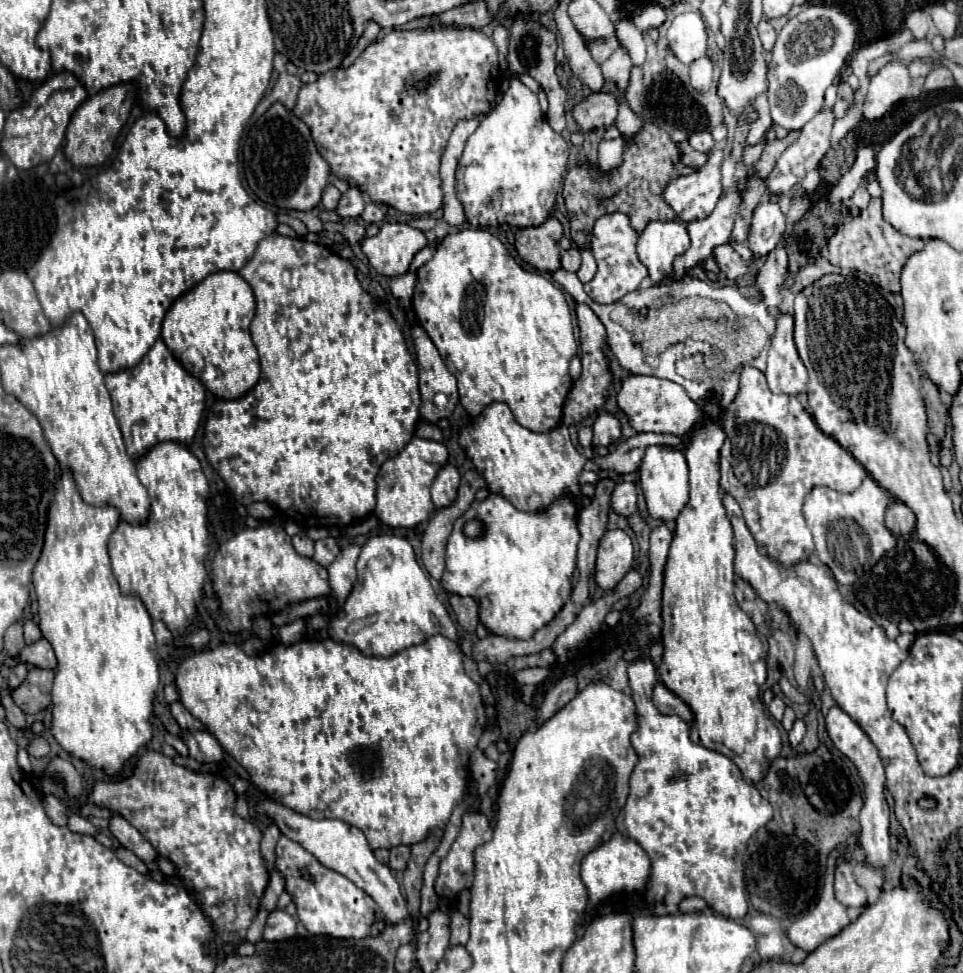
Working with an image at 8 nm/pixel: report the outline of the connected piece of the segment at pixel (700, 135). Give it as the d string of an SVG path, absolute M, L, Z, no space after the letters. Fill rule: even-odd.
M705 130L705 132L695 132L695 134L691 134L689 136L689 144L697 150L697 152L705 152L705 154L709 154L711 150L713 150L713 146L715 146L715 142L713 142L713 138L711 138L711 134Z

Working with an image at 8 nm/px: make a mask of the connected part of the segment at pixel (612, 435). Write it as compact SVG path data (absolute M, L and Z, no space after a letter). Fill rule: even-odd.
M601 414L597 422L593 424L593 447L609 446L611 442L619 440L621 436L621 424L615 416L611 414Z

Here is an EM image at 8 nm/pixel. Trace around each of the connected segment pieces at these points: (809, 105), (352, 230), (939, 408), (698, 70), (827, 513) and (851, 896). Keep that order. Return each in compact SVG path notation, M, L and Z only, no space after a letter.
M805 6L779 32L769 64L769 106L777 126L801 130L823 108L827 88L841 74L859 42L859 24L843 6Z
M349 220L349 222L345 224L345 228L343 228L343 238L345 238L345 242L347 242L349 246L359 244L359 242L365 238L365 228L363 228L361 224Z
M921 378L921 394L925 398L925 408L927 408L927 420L929 420L929 434L927 442L931 446L939 444L945 438L945 428L947 428L947 408L941 400L939 388L927 378Z
M709 56L697 58L697 62L691 64L689 76L691 76L691 84L695 90L701 90L701 92L709 90L711 82L713 82L713 64L711 64Z
M867 476L861 488L851 494L841 494L827 486L815 486L805 496L803 514L815 538L815 552L819 560L831 568L839 584L853 584L863 576L864 560L867 572L887 550L895 548L896 538L885 526L888 495L871 476Z
M843 862L835 870L835 898L845 906L865 906L867 898L863 888L853 882L853 866Z

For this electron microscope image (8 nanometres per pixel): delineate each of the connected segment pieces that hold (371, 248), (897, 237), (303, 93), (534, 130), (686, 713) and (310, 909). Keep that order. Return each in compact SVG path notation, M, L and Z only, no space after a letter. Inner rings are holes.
M385 222L377 236L363 240L361 250L379 274L393 278L405 274L413 256L425 246L427 238L423 232L407 224Z
M871 198L869 208L867 208L867 228L865 228L865 212L861 212L855 222L849 222L849 228L843 224L841 230L829 238L829 262L839 268L847 270L859 270L867 272L877 286L889 292L899 292L899 274L905 264L905 260L921 250L925 244L921 238L909 238L901 234L899 230L893 230L889 222L885 222L883 212L881 212L881 198ZM849 230L849 234L847 234Z
M453 26L427 28L423 32L393 30L383 40L371 42L351 66L339 66L321 74L317 82L305 84L299 90L295 116L311 128L319 154L329 162L337 178L369 192L373 202L383 202L405 214L427 214L443 206L439 160L455 122L489 112L495 104L499 82L497 50L481 30ZM427 74L437 74L437 80L423 92L405 88L407 82L417 82Z
M513 78L503 100L491 110L491 114L469 136L465 150L457 164L457 200L463 204L465 218L473 228L489 228L509 224L513 228L541 226L553 212L555 196L561 192L561 184L567 172L569 144L557 134L545 120L537 94L533 94L519 78Z
M657 682L657 686L653 688L653 704L655 704L657 710L663 712L663 714L677 714L677 716L681 716L687 724L693 722L693 712L691 712L691 708L689 708L677 694L673 694L663 682Z
M281 836L277 842L277 868L287 880L287 892L297 904L297 916L311 934L325 934L331 938L371 938L379 934L377 904L349 878L327 870L319 860L309 854L299 842ZM311 876L313 880L307 880Z

